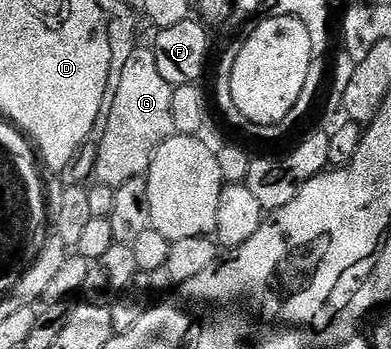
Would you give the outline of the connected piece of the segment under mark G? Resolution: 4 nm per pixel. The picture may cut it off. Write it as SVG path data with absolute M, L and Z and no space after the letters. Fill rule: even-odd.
M139 45L132 56L128 56L120 84L112 87L108 98L108 109L97 135L97 185L116 188L132 178L145 175L160 144L164 144L164 140L174 137L176 133L172 120L173 95L174 87L168 84L168 80L164 80L164 76L160 76L160 67L156 64L153 49L149 45Z

